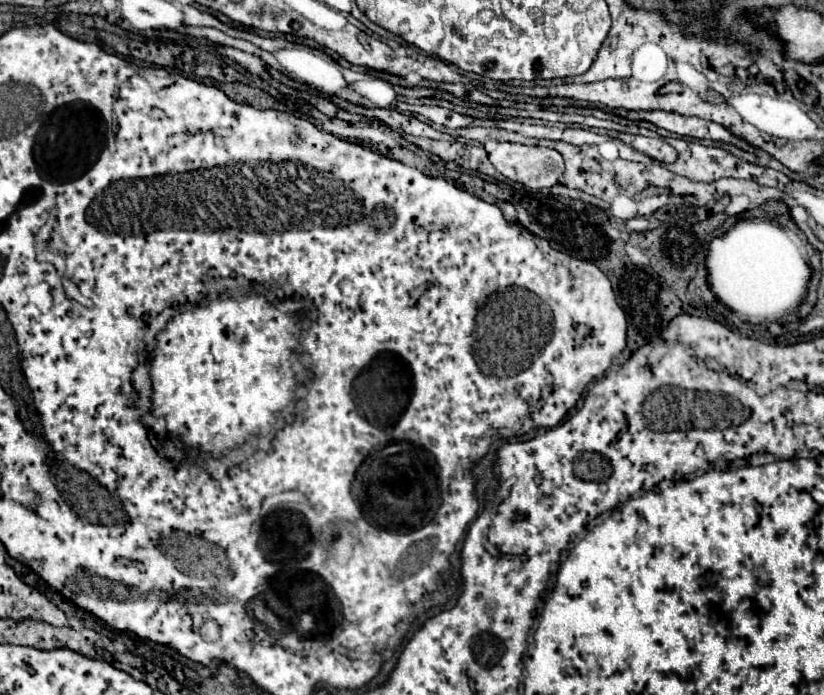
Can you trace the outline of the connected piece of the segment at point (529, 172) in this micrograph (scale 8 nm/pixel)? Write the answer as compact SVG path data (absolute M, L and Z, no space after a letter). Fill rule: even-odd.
M499 143L495 151L489 153L489 161L495 165L499 173L503 173L507 179L521 183L529 189L541 189L541 187L553 187L559 183L563 175L563 157L547 147L529 147L519 143Z

